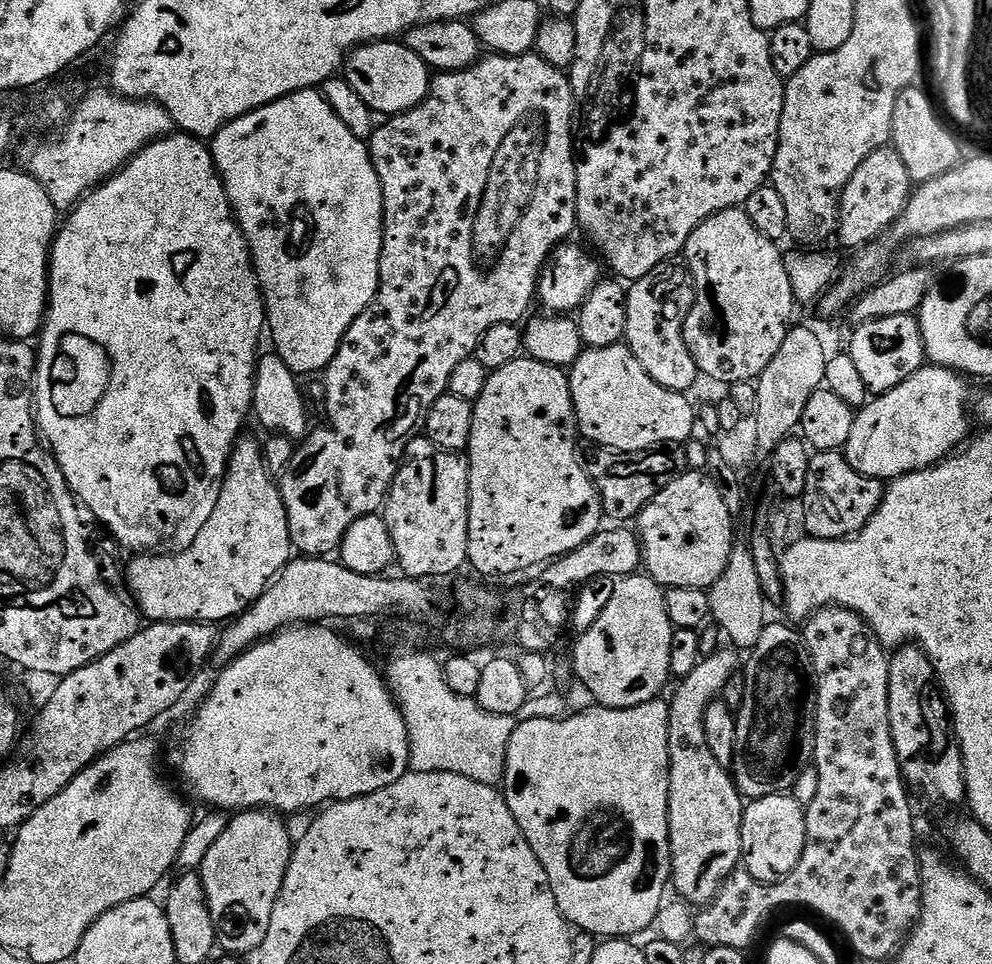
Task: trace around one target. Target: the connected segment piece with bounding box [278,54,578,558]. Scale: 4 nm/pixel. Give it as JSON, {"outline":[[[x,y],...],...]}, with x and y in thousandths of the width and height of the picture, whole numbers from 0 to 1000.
{"outline":[[[499,56],[489,57],[480,63],[474,71],[468,72],[467,75],[445,75],[436,78],[433,83],[431,101],[421,110],[417,110],[411,116],[405,116],[401,120],[388,123],[387,130],[380,132],[375,138],[373,146],[373,157],[375,160],[375,171],[383,186],[385,193],[385,201],[387,202],[387,258],[383,265],[383,296],[379,302],[379,308],[373,313],[373,317],[367,325],[360,330],[353,338],[353,342],[349,342],[349,346],[345,351],[345,355],[341,359],[341,367],[337,367],[337,371],[332,376],[331,381],[325,387],[327,393],[327,423],[331,426],[331,436],[335,441],[332,444],[316,443],[310,451],[305,453],[304,460],[299,464],[296,475],[292,475],[292,483],[288,483],[288,488],[281,495],[280,505],[286,524],[288,525],[288,533],[290,534],[290,549],[294,555],[294,567],[303,578],[306,579],[331,579],[342,570],[345,558],[349,554],[349,550],[353,550],[353,546],[357,546],[357,541],[361,541],[361,537],[366,535],[378,535],[387,526],[388,519],[391,518],[391,509],[395,507],[397,496],[403,487],[403,478],[407,475],[407,468],[411,462],[411,457],[420,451],[421,445],[426,441],[427,434],[431,426],[438,421],[438,417],[442,417],[444,411],[449,410],[452,406],[452,393],[454,388],[458,388],[458,380],[462,380],[462,376],[470,376],[477,372],[480,367],[480,361],[484,357],[485,349],[490,346],[490,342],[494,342],[503,336],[519,336],[523,337],[525,333],[533,327],[532,318],[535,317],[536,311],[541,310],[542,300],[544,297],[544,284],[548,281],[549,274],[552,273],[554,267],[559,262],[566,253],[574,248],[573,245],[577,240],[582,240],[583,229],[581,226],[581,167],[579,161],[579,109],[577,106],[577,84],[571,78],[570,72],[554,68],[554,64],[550,64],[539,56],[530,58],[502,58]]]}

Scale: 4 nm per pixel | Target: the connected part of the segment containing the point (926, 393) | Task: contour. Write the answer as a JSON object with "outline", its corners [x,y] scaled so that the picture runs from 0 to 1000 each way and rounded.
{"outline":[[[926,382],[909,400],[886,408],[863,427],[857,454],[849,466],[851,474],[865,492],[888,500],[940,485],[956,476],[977,455],[978,432],[972,428],[972,422],[978,419],[975,397],[969,387],[958,382]]]}

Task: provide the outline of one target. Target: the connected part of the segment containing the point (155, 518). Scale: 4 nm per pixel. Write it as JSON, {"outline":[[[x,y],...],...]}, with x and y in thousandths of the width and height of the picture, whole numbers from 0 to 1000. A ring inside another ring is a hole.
{"outline":[[[174,139],[166,141],[163,145],[154,145],[143,157],[129,167],[120,178],[116,178],[112,185],[94,195],[85,203],[77,215],[68,221],[69,229],[59,233],[56,248],[52,250],[52,268],[48,271],[48,325],[44,327],[44,339],[38,350],[38,368],[36,371],[36,388],[34,391],[34,430],[36,443],[52,473],[60,481],[63,492],[69,501],[69,507],[77,513],[78,520],[86,528],[97,534],[101,544],[109,547],[109,552],[125,568],[130,568],[133,575],[153,575],[164,564],[169,564],[184,548],[201,550],[216,533],[216,525],[222,516],[222,503],[226,500],[226,494],[230,491],[230,480],[234,474],[234,466],[239,456],[243,455],[246,439],[252,436],[254,427],[254,410],[256,409],[256,396],[258,395],[258,374],[262,361],[262,348],[268,344],[268,325],[266,322],[266,305],[262,302],[262,293],[258,289],[258,280],[254,276],[254,262],[250,260],[250,252],[244,243],[244,239],[238,233],[238,226],[234,222],[234,215],[230,209],[230,202],[226,196],[226,190],[222,188],[222,177],[218,175],[218,169],[214,166],[214,159],[209,148],[203,147],[199,142],[189,139]]]}

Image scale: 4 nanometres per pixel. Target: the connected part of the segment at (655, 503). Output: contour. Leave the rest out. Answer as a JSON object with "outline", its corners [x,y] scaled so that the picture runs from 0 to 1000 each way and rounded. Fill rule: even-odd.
{"outline":[[[706,488],[689,490],[668,506],[639,540],[652,596],[670,612],[683,608],[717,611],[736,583],[740,563],[738,545],[740,538],[717,496]]]}

